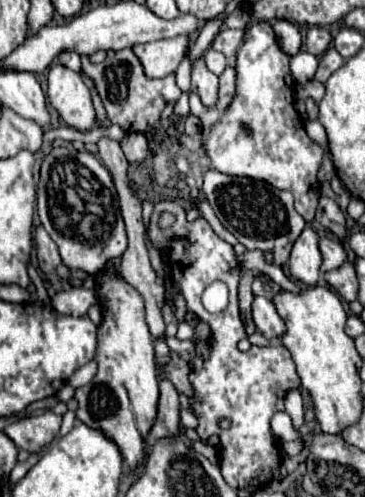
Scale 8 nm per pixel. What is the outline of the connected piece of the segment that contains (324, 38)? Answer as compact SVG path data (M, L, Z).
M313 26L313 28L307 30L305 48L307 48L311 54L321 56L329 46L331 46L331 34L329 34L329 30L319 28L319 26Z

